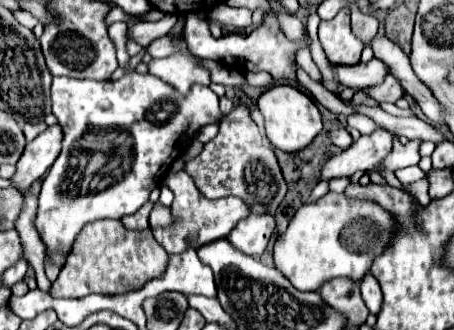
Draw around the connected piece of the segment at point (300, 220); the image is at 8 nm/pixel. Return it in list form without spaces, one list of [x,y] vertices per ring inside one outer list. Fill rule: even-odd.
[[[328,192],[314,204],[298,208],[288,230],[280,234],[274,244],[274,266],[302,292],[318,290],[324,280],[336,276],[350,276],[358,282],[370,270],[374,256],[390,244],[392,234],[394,220],[390,220],[390,214],[382,212],[378,204]]]

